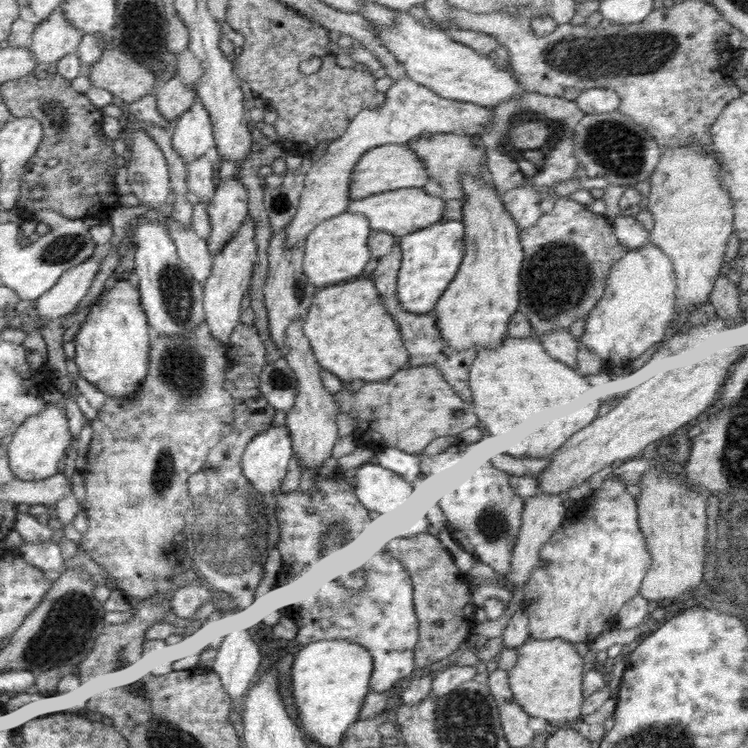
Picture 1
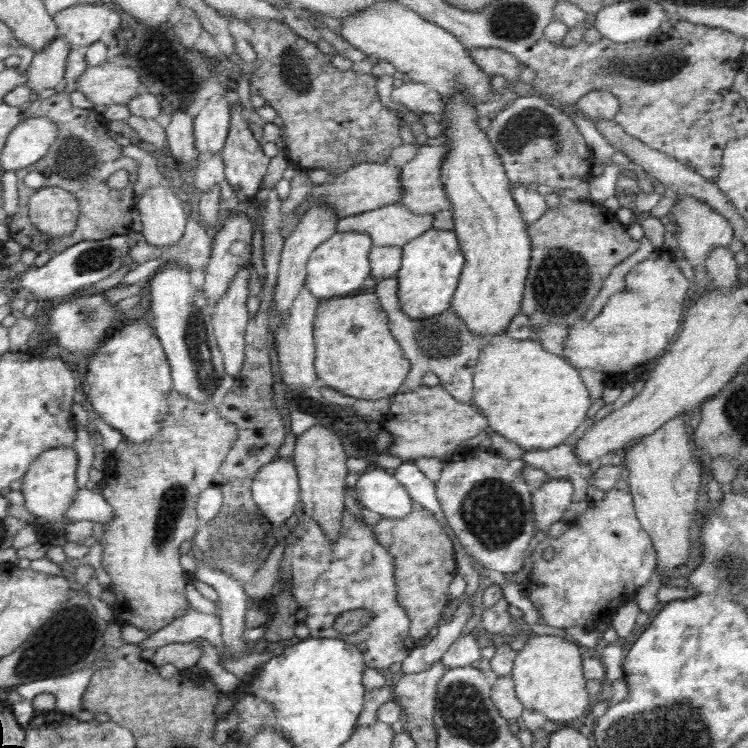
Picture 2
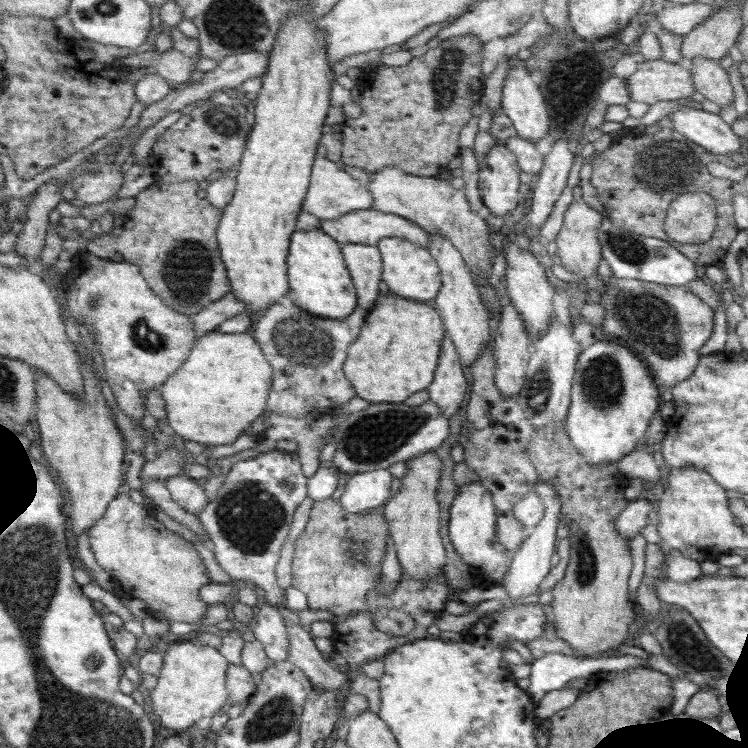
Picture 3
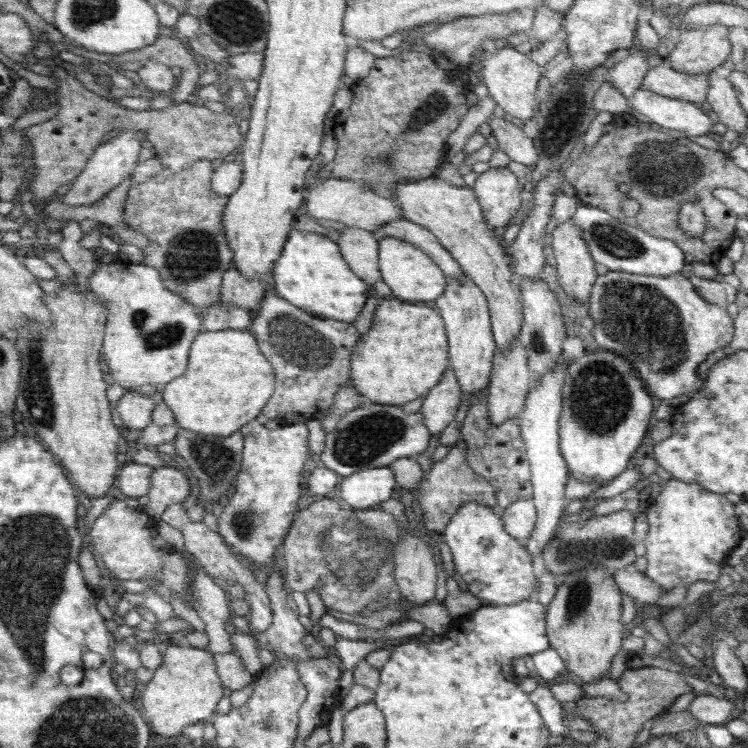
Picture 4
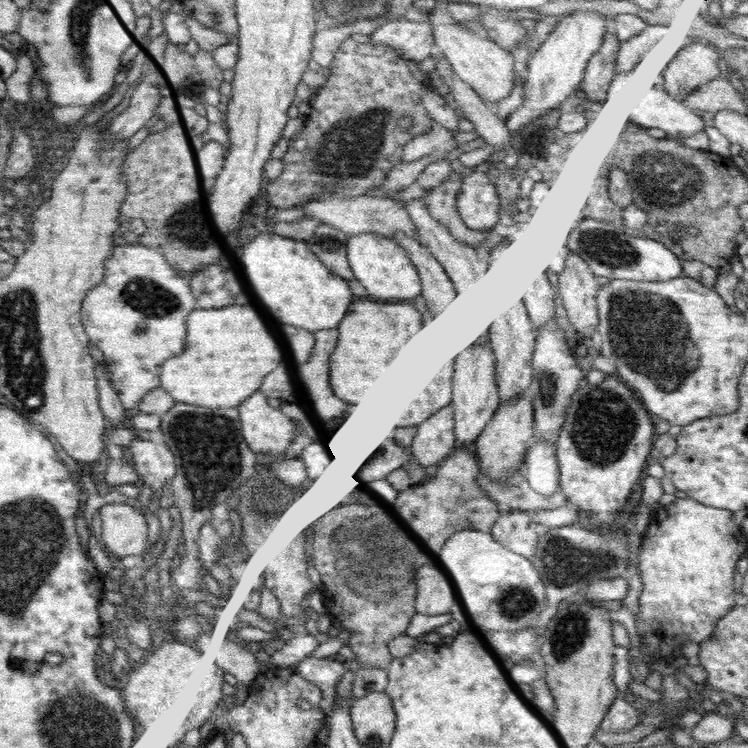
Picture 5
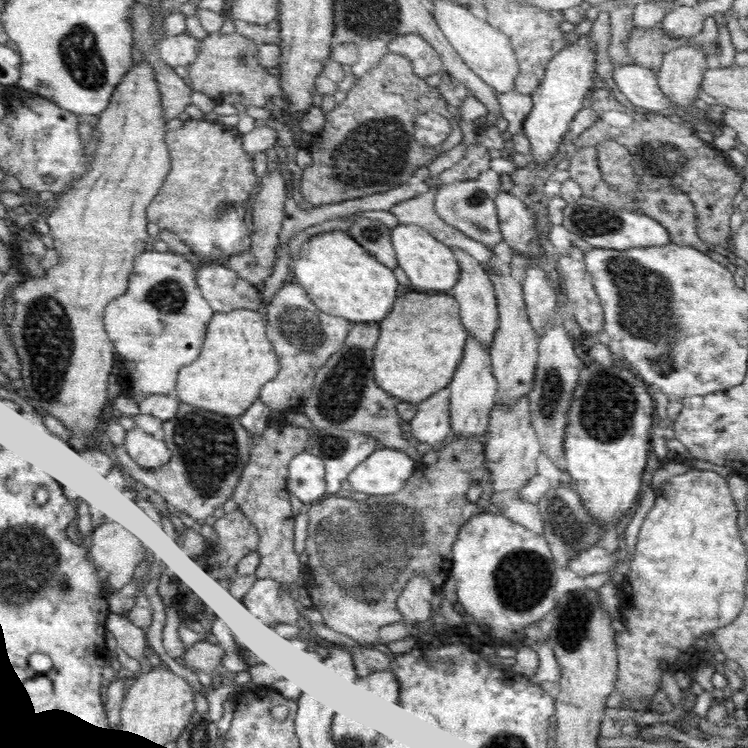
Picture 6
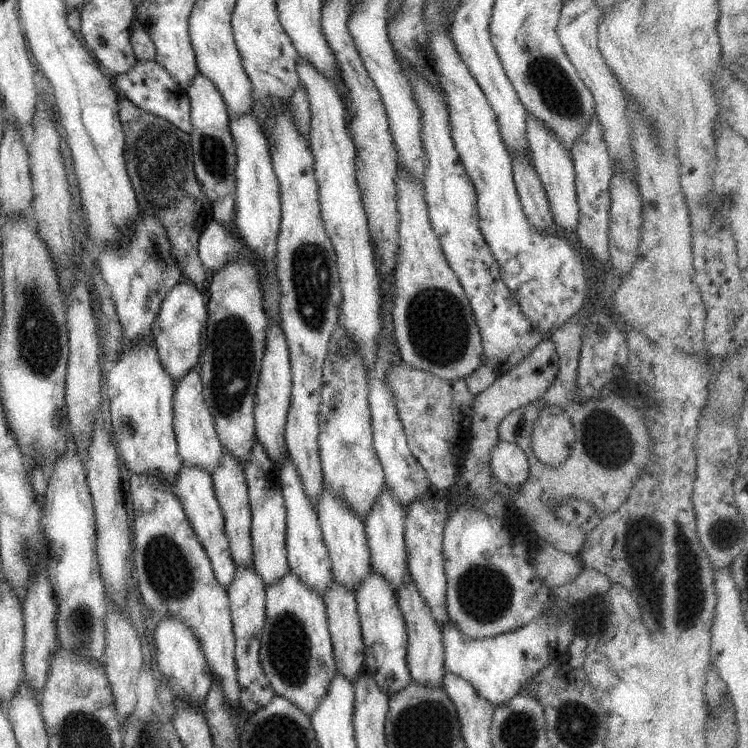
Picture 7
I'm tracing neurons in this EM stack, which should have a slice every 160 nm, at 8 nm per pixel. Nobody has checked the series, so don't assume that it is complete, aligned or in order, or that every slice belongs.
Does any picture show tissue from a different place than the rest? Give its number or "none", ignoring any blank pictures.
7

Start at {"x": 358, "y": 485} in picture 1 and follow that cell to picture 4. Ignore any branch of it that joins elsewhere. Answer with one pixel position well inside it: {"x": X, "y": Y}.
{"x": 363, "y": 489}

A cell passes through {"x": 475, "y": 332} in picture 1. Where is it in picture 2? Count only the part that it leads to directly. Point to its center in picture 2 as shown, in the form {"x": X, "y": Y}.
{"x": 490, "y": 233}

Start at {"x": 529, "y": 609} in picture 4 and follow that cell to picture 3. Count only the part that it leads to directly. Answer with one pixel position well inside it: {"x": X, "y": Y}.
{"x": 451, "y": 704}

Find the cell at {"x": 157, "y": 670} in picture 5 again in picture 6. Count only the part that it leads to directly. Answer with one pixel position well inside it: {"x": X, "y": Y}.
{"x": 155, "y": 710}

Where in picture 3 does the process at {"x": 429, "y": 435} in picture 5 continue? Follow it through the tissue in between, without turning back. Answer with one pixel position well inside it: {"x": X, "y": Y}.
{"x": 448, "y": 390}

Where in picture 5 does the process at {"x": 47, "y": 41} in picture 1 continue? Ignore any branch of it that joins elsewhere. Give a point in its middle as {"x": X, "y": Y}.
{"x": 739, "y": 129}

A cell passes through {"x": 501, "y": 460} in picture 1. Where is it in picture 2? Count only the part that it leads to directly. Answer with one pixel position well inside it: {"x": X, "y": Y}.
{"x": 558, "y": 463}

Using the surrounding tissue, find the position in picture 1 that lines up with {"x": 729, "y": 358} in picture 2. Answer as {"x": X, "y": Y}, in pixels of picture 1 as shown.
{"x": 732, "y": 363}

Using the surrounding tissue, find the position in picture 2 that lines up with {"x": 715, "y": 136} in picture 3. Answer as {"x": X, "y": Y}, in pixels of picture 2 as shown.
{"x": 32, "y": 136}

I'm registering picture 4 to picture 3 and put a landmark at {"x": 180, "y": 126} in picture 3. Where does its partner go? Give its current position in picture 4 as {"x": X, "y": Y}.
{"x": 180, "y": 126}

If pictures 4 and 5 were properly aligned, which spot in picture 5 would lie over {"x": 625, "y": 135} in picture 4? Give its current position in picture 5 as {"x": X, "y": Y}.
{"x": 630, "y": 145}

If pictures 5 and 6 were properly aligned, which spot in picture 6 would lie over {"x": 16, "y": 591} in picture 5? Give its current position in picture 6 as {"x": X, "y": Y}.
{"x": 21, "y": 611}

